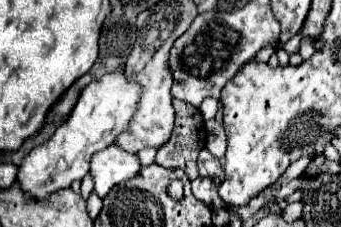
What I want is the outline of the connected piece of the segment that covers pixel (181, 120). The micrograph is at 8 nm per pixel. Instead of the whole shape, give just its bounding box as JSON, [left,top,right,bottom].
[155,100,207,180]

